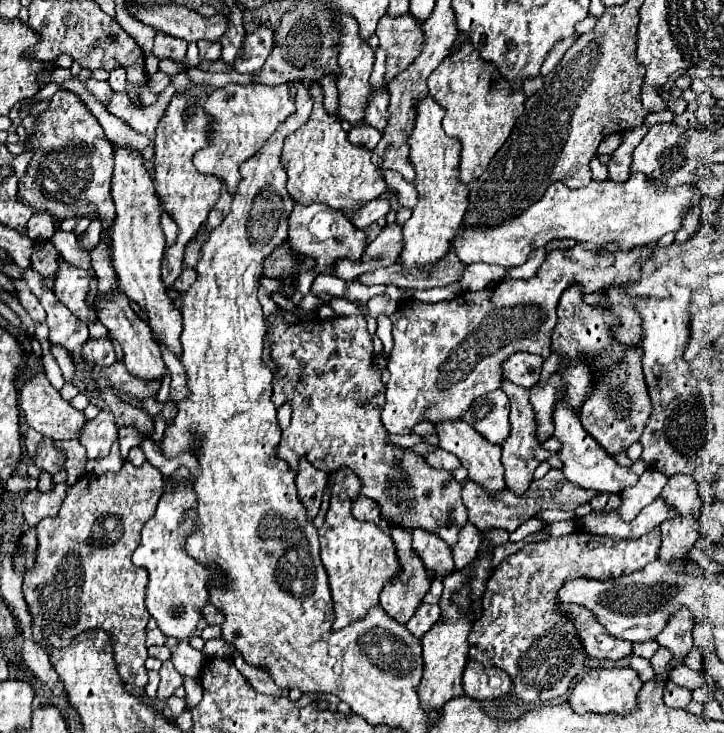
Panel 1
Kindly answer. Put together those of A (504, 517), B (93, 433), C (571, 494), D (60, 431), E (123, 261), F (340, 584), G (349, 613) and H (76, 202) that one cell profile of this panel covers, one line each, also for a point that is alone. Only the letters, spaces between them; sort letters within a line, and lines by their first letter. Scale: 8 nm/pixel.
A C
B
D
E
F G
H

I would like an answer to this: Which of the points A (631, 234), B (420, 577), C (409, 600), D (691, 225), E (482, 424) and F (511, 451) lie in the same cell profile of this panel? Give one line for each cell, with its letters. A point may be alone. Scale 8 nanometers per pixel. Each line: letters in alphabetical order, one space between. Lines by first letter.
A
B C
D
E
F

